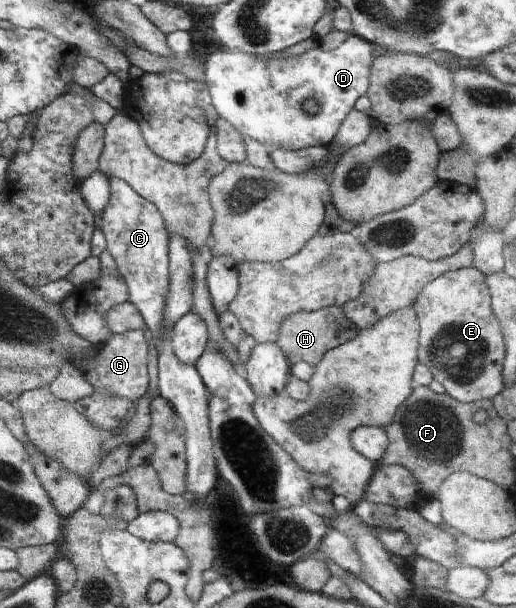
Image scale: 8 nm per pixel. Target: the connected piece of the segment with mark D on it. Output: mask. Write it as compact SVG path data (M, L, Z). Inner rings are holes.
M357 35L348 38L339 47L325 50L317 47L307 53L285 56L283 53L251 55L230 49L217 49L207 57L204 64L206 86L218 117L228 121L244 138L269 144L275 150L328 145L338 133L347 114L355 109L361 97L367 97L370 84L370 69L374 60L373 45ZM313 97L319 103L319 112L310 116L303 110L303 101Z

